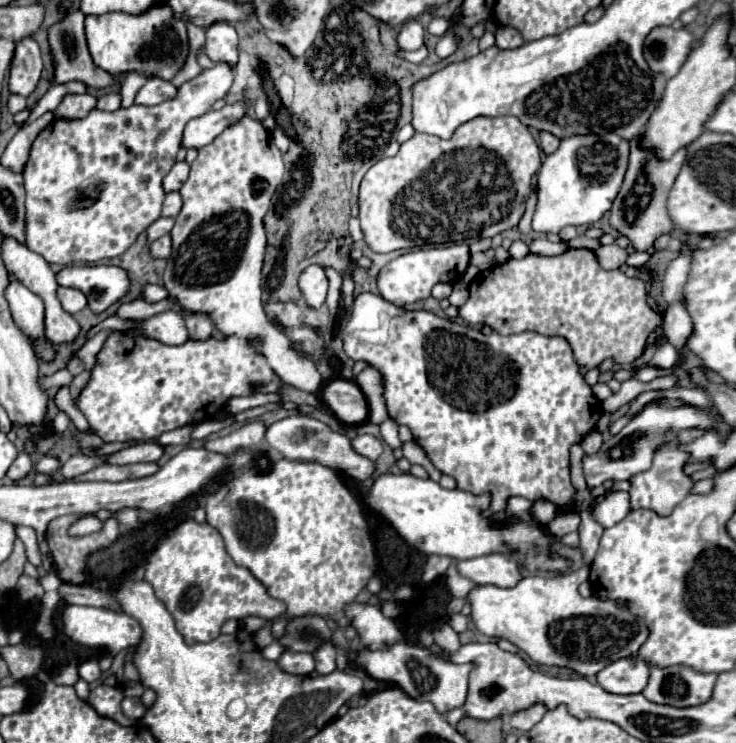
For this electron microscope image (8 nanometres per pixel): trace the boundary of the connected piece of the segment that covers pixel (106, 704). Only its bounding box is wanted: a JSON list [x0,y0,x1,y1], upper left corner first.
[89,686,137,726]

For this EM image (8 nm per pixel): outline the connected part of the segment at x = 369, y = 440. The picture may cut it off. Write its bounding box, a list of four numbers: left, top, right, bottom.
[351,434,383,460]

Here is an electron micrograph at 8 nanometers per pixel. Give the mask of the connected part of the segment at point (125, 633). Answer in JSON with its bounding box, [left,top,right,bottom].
[61,604,141,654]

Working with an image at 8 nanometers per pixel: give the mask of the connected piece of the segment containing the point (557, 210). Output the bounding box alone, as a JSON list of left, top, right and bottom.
[533,132,629,234]

